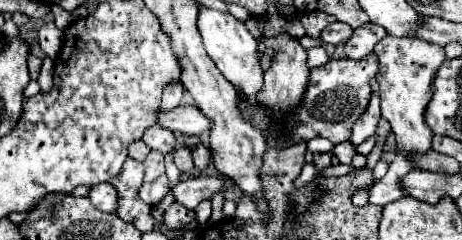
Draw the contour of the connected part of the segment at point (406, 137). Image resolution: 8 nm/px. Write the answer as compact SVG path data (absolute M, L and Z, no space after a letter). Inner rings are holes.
M385 36L375 44L375 54L379 56L379 78L381 84L381 116L391 124L391 130L397 140L397 158L391 162L389 172L371 186L369 202L385 206L403 196L409 196L403 190L403 176L415 170L411 154L425 154L431 150L433 132L425 122L425 108L433 96L433 80L439 66L445 62L445 50L433 42L419 38L391 38Z

